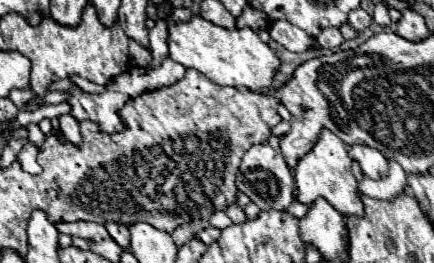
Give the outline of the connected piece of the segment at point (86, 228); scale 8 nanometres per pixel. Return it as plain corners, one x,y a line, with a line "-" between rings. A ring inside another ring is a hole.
59,222
55,226
59,232
69,234
69,236
79,236
79,238
87,238
87,240
103,240
107,238
107,230
103,224
95,224
95,222

